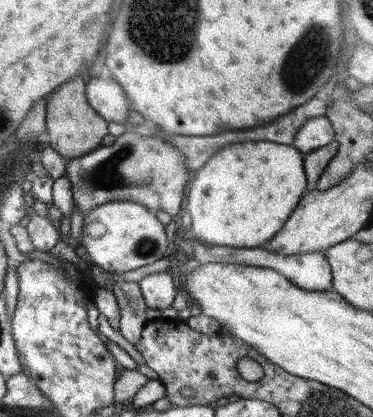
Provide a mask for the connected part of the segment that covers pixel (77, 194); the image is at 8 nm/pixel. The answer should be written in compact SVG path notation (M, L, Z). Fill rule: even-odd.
M126 130L125 134L118 136L110 146L101 144L83 156L67 160L63 177L70 180L74 206L84 217L95 207L109 201L135 201L137 204L146 206L152 212L158 209L163 210L172 216L172 220L177 220L184 211L185 184L192 176L189 174L191 170L186 168L185 161L186 158L172 144L163 142L156 136L144 136L133 130Z

